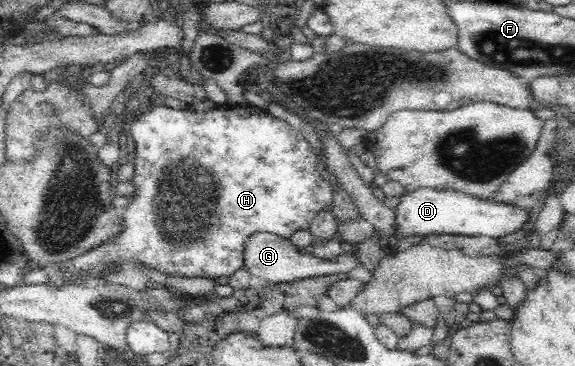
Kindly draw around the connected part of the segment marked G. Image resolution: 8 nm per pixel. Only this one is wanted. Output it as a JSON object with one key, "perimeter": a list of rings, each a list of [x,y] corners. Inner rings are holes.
{"perimeter":[[[260,232],[252,235],[246,241],[243,254],[245,261],[243,267],[254,277],[260,277],[271,284],[294,282],[298,279],[306,279],[306,277],[332,275],[332,273],[337,272],[345,274],[361,263],[357,252],[342,252],[337,258],[330,261],[320,259],[311,253],[310,250],[301,252],[292,243],[289,243],[288,239],[269,232]]]}

